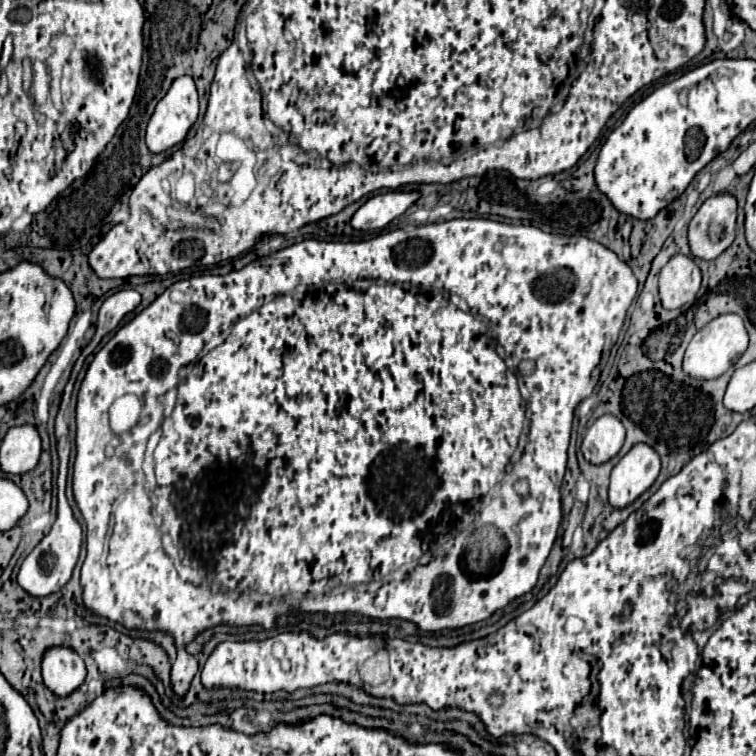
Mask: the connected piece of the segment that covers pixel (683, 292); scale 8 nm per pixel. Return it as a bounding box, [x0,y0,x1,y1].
[659,254,701,310]

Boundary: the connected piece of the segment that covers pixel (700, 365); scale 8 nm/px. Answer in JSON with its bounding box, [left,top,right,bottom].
[683,314,749,380]

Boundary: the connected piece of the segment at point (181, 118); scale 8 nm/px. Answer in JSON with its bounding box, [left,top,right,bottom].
[145,76,199,154]

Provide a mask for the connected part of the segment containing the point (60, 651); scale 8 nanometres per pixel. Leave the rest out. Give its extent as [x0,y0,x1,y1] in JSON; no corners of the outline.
[43,648,87,698]

